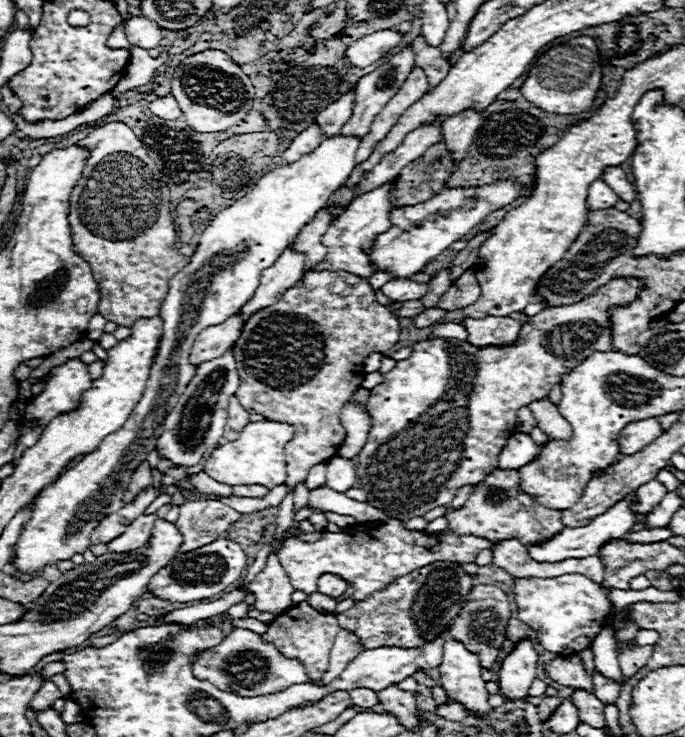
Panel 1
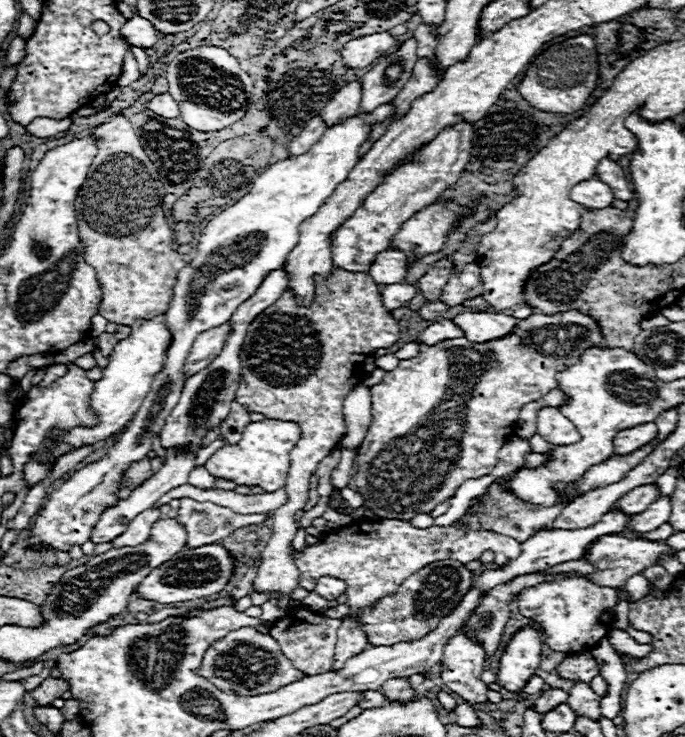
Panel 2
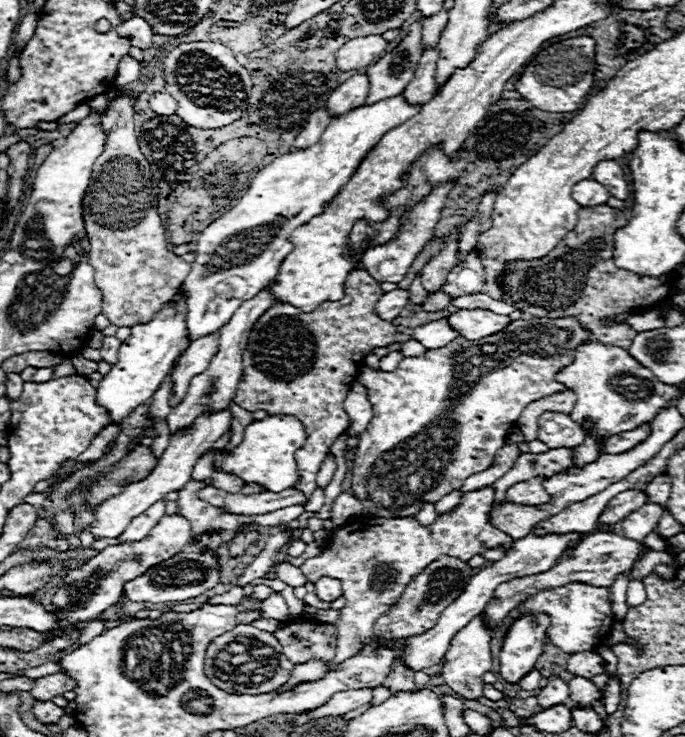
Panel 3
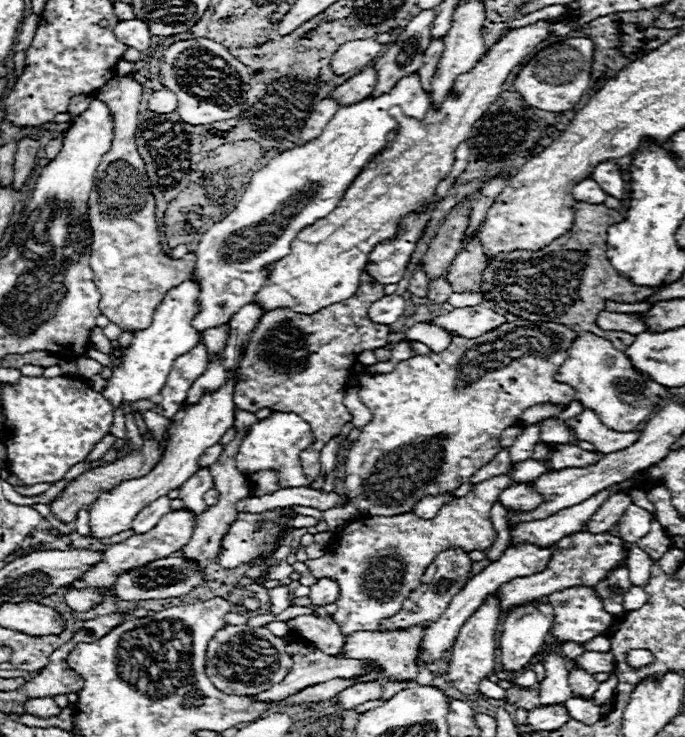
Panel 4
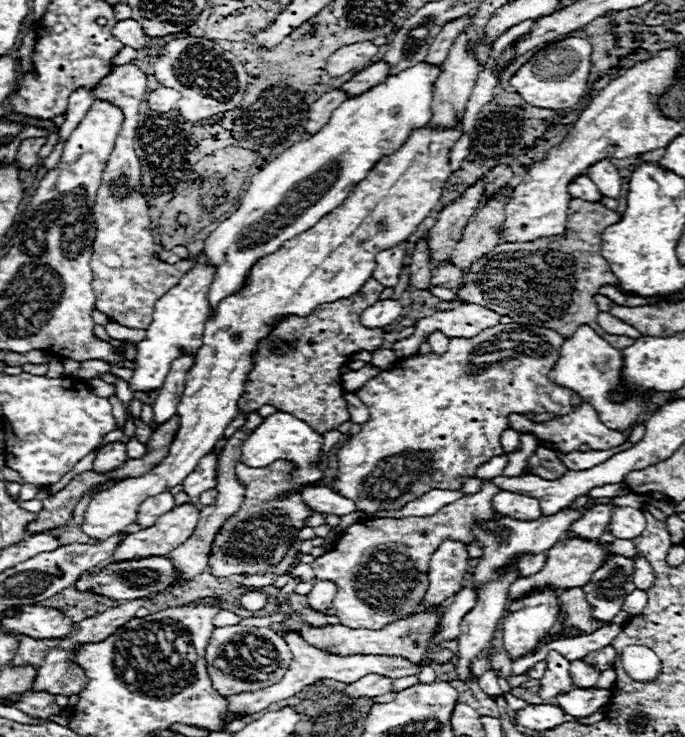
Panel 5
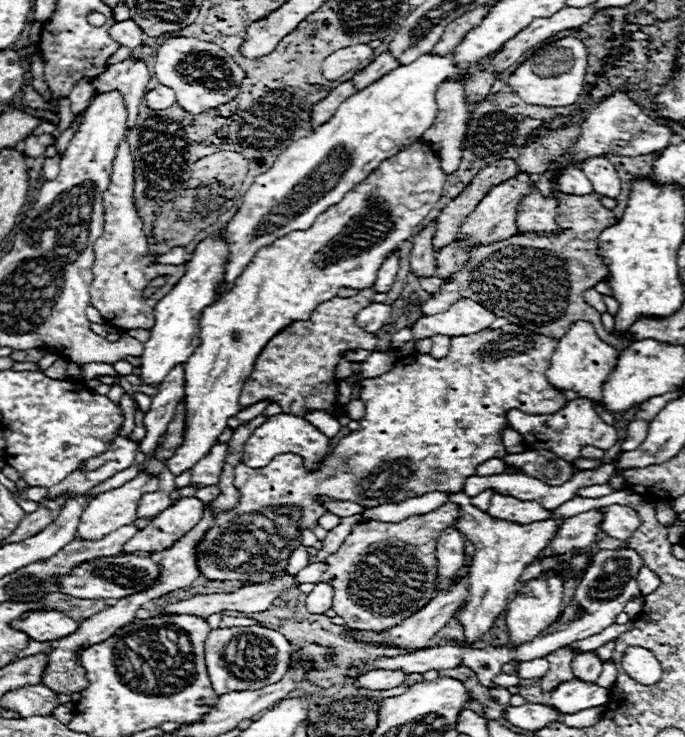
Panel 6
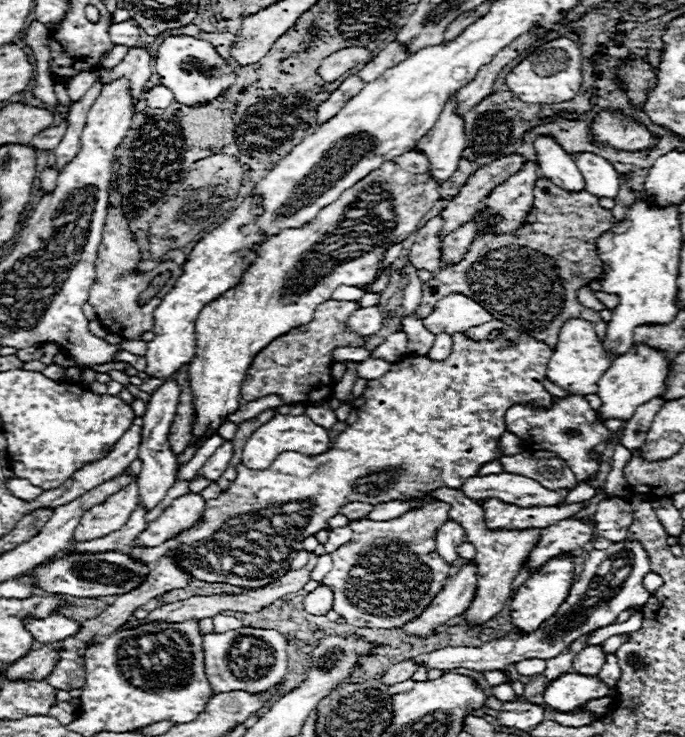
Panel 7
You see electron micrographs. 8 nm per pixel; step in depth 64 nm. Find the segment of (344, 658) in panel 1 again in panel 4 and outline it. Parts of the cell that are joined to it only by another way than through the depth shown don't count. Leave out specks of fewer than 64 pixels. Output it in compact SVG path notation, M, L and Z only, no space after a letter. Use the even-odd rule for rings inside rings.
M510 474L480 482L464 498L444 504L432 520L422 520L416 514L374 516L350 522L334 534L328 544L332 550L328 550L322 558L308 560L306 566L314 578L330 578L340 584L342 594L336 600L338 610L334 614L334 622L342 626L342 634L352 634L356 630L378 630L382 618L398 614L404 600L418 588L426 566L444 548L460 546L464 550L486 550L492 546L496 532L490 522L490 508L494 506L498 494L510 486L510 482Z

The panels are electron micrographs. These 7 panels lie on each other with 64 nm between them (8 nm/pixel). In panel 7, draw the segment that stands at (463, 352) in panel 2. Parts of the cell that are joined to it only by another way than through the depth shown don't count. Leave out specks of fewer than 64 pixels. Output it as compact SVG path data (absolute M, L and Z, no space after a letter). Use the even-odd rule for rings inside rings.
M504 330L504 336L498 340L480 340L480 342L472 342L466 340L462 334L454 334L452 336L454 344L452 344L452 354L442 360L442 362L432 362L426 356L406 356L402 360L398 360L396 364L390 366L390 370L378 378L378 380L370 380L366 384L364 390L364 408L358 410L358 422L346 426L344 432L340 432L340 436L336 438L336 442L332 444L332 450L328 450L326 454L318 454L318 456L304 456L300 452L282 452L266 470L250 470L246 466L238 466L236 472L236 480L228 486L228 490L224 490L220 494L220 498L206 502L206 510L202 514L202 520L198 520L194 526L190 526L190 530L184 530L182 534L170 538L170 542L164 542L162 546L154 546L154 548L144 548L144 546L132 546L126 552L130 554L130 558L134 558L136 562L156 562L158 558L162 558L168 550L176 550L178 552L178 566L182 566L194 580L202 580L202 582L220 582L220 584L232 584L232 586L242 586L242 588L262 588L268 586L270 582L274 582L276 578L280 578L282 574L286 574L286 570L290 570L290 562L296 556L298 546L302 546L302 540L308 536L314 536L320 530L328 528L328 520L338 514L338 510L346 504L346 502L368 502L368 504L378 504L378 502L390 502L390 500L402 500L402 498L410 498L410 496L422 496L430 490L436 488L460 488L462 482L466 478L472 478L478 474L478 470L482 468L482 464L492 462L496 458L500 458L502 454L498 452L498 440L502 438L502 434L506 432L506 410L514 404L538 404L538 406L550 406L552 396L544 390L542 380L546 378L546 370L548 370L548 360L552 356L552 350L544 344L538 342L534 338L530 338L528 334L516 332L516 330Z

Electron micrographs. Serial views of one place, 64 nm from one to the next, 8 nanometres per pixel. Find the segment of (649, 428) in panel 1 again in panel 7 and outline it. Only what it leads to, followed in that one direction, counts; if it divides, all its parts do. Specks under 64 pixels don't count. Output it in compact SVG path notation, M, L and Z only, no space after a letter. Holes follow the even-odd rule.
M564 396L554 398L554 404L550 408L534 408L534 406L512 406L506 416L508 432L518 434L526 442L528 448L534 450L550 450L558 454L558 458L564 458L568 466L574 470L578 482L588 482L594 478L594 474L600 470L600 458L592 458L590 452L600 442L610 442L612 434L606 430L604 424L596 420L594 410L582 396Z

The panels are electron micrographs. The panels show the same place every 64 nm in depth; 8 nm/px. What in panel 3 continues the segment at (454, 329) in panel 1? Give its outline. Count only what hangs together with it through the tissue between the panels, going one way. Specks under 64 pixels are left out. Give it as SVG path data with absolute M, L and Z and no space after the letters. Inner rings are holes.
M436 320L430 324L422 324L412 330L412 338L424 344L426 348L442 348L460 334L448 326L446 320Z

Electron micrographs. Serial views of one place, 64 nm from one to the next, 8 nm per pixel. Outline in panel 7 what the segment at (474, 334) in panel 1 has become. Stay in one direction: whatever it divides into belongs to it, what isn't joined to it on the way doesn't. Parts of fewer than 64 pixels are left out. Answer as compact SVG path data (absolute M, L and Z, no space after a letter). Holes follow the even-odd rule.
M448 294L446 298L438 300L436 310L424 320L424 326L432 334L456 334L466 332L472 326L480 326L492 320L492 314L488 314L478 302L464 294Z

